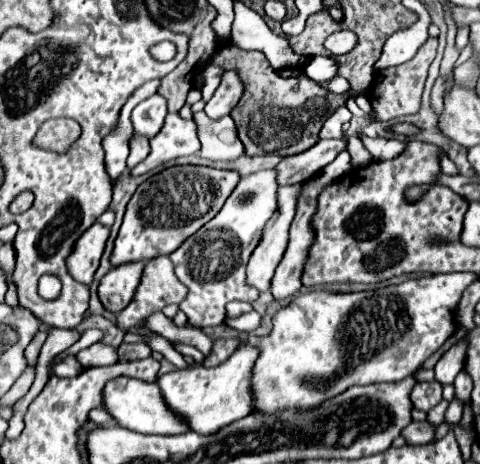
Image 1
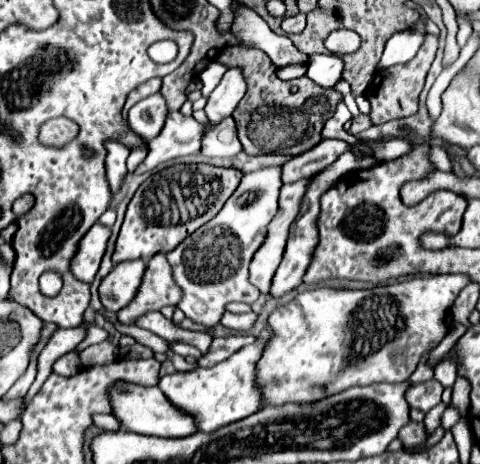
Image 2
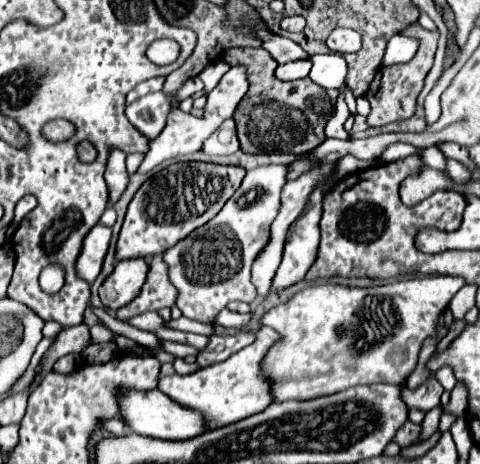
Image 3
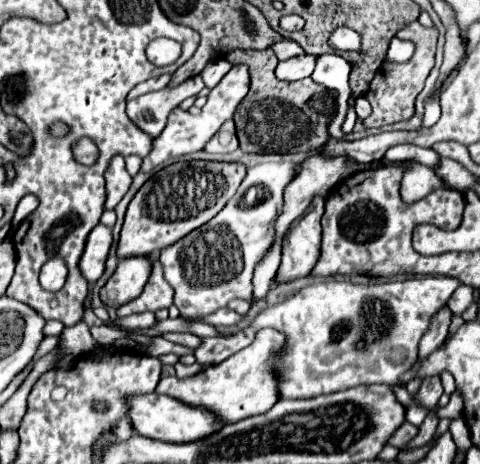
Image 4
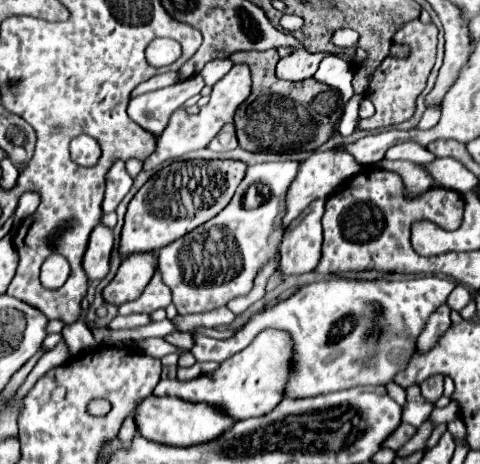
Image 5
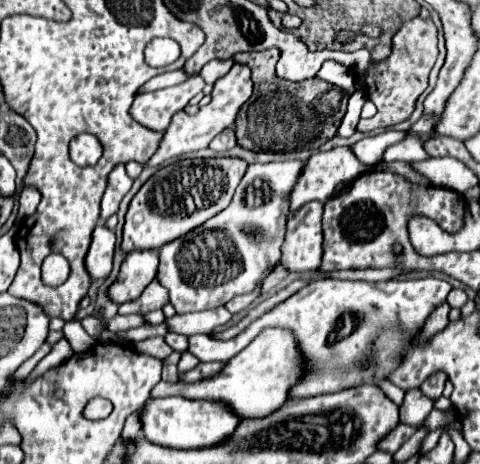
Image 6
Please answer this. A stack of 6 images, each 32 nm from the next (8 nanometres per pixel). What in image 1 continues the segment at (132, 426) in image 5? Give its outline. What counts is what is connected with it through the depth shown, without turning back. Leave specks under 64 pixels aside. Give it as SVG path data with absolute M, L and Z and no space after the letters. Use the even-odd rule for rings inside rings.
M93 409L89 413L89 419L92 420L97 426L108 426L114 423L114 419L107 411L103 409Z

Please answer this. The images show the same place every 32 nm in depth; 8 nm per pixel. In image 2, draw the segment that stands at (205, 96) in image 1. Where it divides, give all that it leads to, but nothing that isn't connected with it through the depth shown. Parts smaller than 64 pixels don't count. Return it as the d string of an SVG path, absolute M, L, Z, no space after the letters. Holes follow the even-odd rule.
M210 62L202 72L200 72L200 80L202 80L202 96L204 98L210 98L212 90L218 86L222 74L226 72L228 68L224 68L222 64L216 64L216 62Z

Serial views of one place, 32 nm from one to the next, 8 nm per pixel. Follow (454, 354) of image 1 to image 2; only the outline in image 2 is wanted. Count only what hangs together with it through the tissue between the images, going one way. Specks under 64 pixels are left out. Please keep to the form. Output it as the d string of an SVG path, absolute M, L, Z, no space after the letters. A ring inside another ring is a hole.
M448 356L446 360L442 360L442 362L434 368L434 374L436 374L434 378L440 378L444 386L452 386L454 380L456 380L456 374L458 374L456 370L458 370L458 366L454 364L454 358Z

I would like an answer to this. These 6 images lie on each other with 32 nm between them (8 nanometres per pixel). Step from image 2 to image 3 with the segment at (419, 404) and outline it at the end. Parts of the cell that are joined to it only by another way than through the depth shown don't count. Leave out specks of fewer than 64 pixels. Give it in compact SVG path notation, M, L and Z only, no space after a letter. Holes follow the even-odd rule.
M432 376L414 390L404 388L402 390L402 400L408 404L408 408L418 408L422 412L428 412L428 410L432 410L434 406L440 404L440 396L443 392L442 384Z

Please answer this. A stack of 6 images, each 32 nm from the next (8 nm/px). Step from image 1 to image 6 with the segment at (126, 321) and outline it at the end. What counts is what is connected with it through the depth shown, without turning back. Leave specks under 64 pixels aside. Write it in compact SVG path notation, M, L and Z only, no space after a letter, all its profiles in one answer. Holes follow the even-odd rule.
M154 278L146 290L142 292L142 296L138 300L132 300L132 302L124 302L120 304L118 308L118 314L148 314L152 310L158 310L158 308L164 308L162 306L168 304L168 290Z

